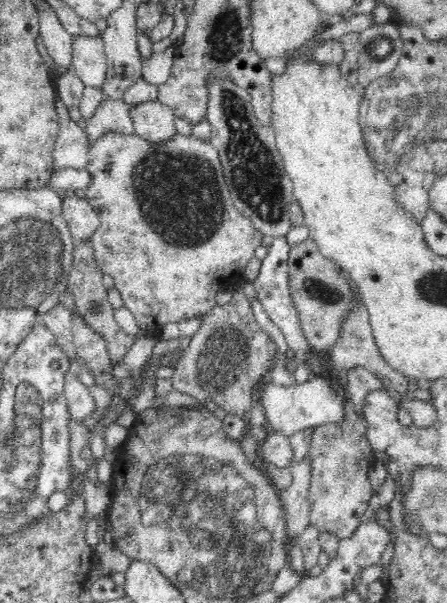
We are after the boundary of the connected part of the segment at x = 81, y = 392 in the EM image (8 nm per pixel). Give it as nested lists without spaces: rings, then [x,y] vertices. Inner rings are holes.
[[[75,369],[65,373],[63,394],[68,399],[69,414],[73,419],[85,419],[96,409],[89,392],[89,387],[80,382]]]

